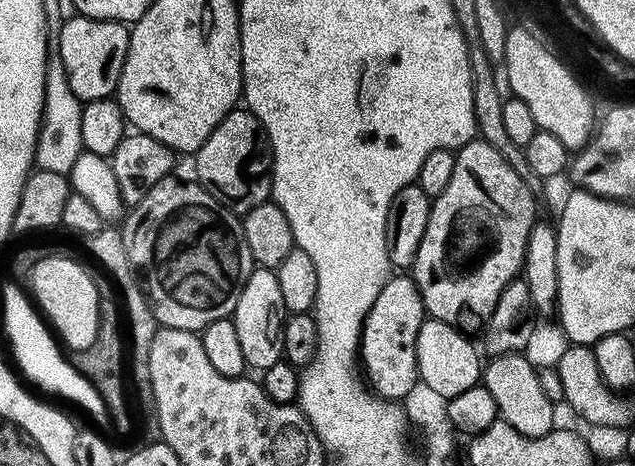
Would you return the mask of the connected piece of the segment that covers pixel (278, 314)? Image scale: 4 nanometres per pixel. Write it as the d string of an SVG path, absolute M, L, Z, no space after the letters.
M261 267L254 268L240 291L240 299L232 314L240 347L244 350L244 359L251 370L261 371L272 367L272 363L283 360L287 316L284 298L280 295L277 272Z

